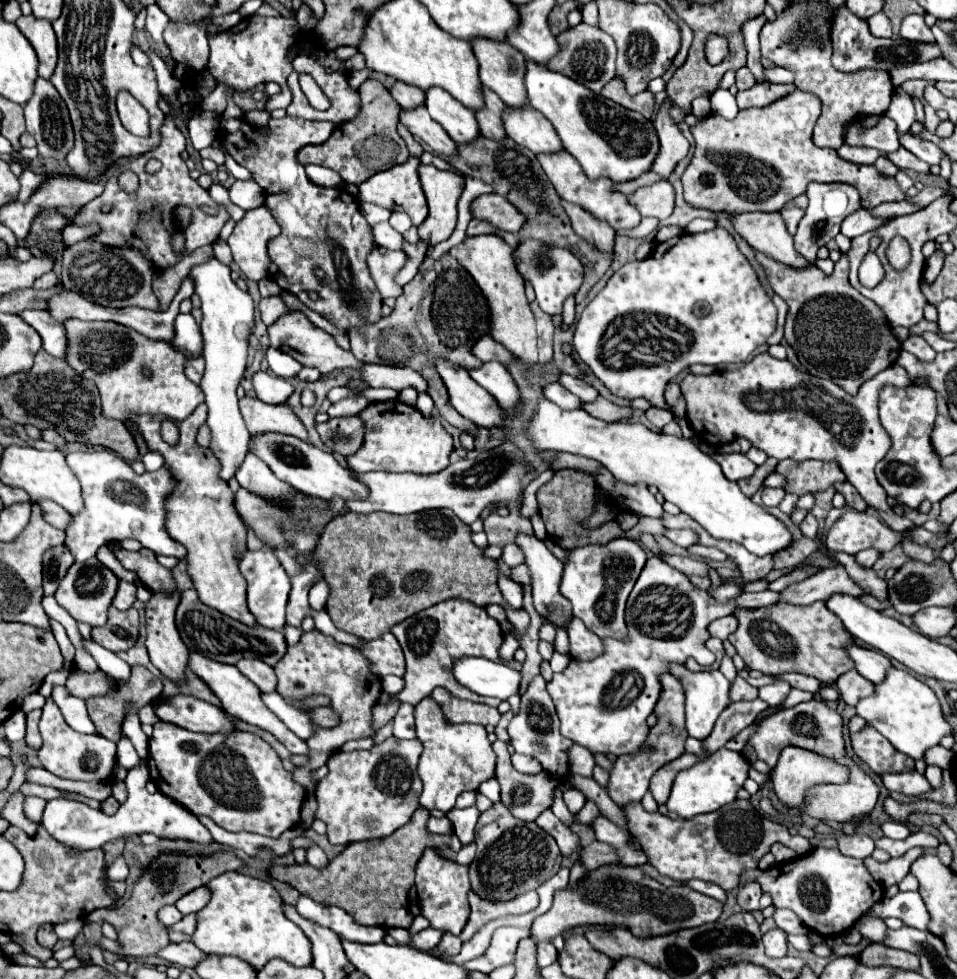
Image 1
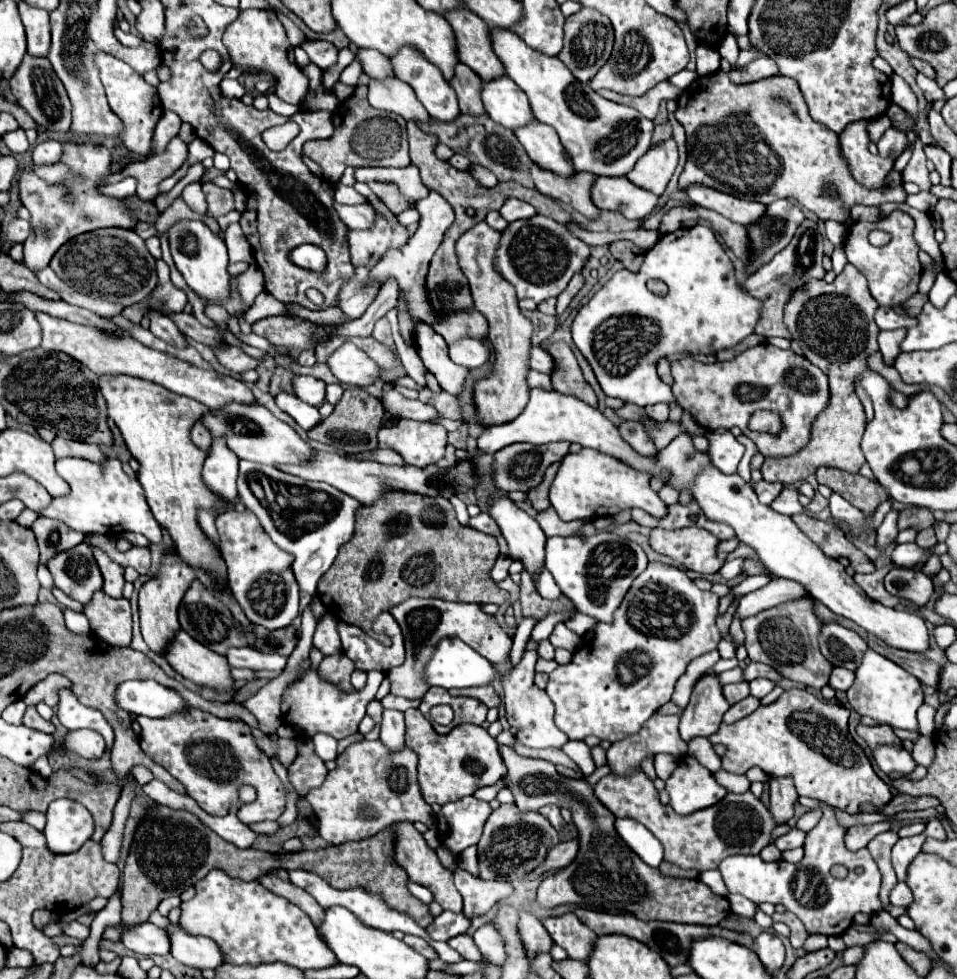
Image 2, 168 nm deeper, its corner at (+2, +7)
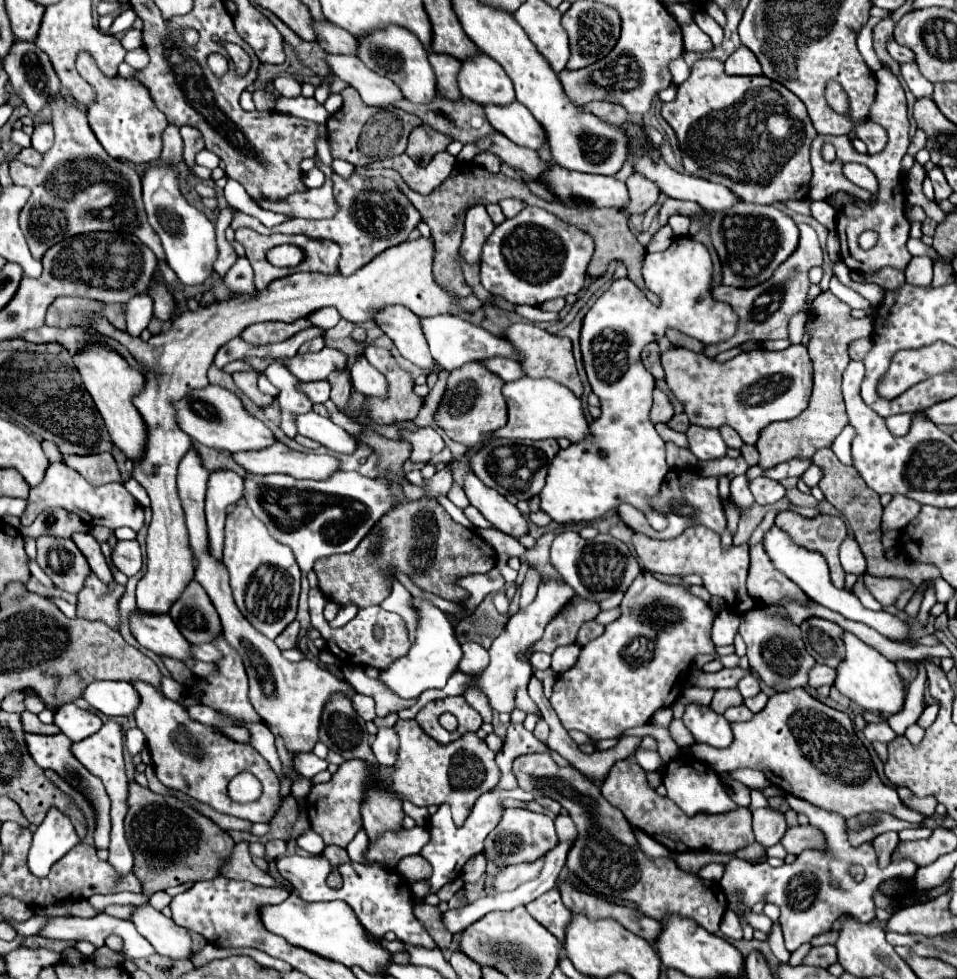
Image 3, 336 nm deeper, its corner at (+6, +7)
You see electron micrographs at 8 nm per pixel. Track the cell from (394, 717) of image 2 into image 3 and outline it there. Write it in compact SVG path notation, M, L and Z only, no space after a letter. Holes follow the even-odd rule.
M380 727L372 751L380 765L394 765L394 757L398 757L398 733L392 727Z

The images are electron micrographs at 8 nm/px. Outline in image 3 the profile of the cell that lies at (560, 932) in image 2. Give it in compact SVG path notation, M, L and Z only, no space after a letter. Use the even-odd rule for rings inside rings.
M556 889L544 893L542 897L538 897L536 901L532 901L530 905L526 905L528 913L542 923L558 941L564 943L566 939L566 925L572 919L572 913L564 907L560 893Z

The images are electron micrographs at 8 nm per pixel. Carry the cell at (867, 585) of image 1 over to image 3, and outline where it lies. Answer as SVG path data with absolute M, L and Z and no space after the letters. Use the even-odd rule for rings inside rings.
M780 511L774 521L784 529L798 545L818 551L826 557L830 567L830 577L836 587L844 587L844 569L838 561L838 547L846 539L846 523L836 515L816 515L812 519L802 517L794 511Z

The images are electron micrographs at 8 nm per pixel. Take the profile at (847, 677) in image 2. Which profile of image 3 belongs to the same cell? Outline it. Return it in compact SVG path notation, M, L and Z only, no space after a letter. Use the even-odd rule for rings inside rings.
M814 665L814 669L810 671L810 687L820 687L820 685L834 685L834 677L836 677L836 669L830 669L826 665Z

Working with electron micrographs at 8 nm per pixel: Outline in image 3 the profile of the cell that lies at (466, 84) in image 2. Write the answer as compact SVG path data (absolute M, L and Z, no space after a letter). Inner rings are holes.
M430 53L430 65L436 71L436 89L442 97L456 101L462 97L458 89L458 73L460 73L460 61L450 57L450 55L440 55L440 53Z

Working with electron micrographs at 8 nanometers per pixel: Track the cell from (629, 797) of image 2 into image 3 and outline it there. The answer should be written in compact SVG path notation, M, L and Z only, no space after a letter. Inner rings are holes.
M630 759L616 761L610 769L606 781L600 787L602 797L620 809L628 823L648 833L652 839L662 843L670 853L690 853L690 851L708 851L708 853L720 853L720 855L732 855L738 849L748 847L754 843L752 833L752 811L748 807L736 807L730 813L702 813L688 817L670 801L668 797L662 797L656 793L656 789L650 789L650 783L646 781L646 771Z

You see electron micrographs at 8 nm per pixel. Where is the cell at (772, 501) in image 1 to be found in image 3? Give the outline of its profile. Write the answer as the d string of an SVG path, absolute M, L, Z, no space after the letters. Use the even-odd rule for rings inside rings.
M758 477L758 479L750 481L750 491L752 491L756 503L760 503L760 505L776 503L786 493L786 489L778 481L768 479L768 477Z

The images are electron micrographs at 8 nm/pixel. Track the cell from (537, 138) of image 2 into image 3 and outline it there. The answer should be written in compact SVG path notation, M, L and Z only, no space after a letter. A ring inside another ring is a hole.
M514 101L506 107L486 105L484 111L486 111L490 125L498 133L502 133L510 141L514 141L516 145L538 151L546 143L546 133L542 129L542 125L532 117L532 113L522 103Z

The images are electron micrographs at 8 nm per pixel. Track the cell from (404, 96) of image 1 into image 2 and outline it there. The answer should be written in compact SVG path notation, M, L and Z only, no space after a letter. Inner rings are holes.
M358 47L356 59L360 61L360 65L362 65L362 69L364 69L364 73L368 77L378 77L378 79L394 77L394 73L390 69L390 63L388 63L388 57L378 53L376 49L362 49L362 47Z

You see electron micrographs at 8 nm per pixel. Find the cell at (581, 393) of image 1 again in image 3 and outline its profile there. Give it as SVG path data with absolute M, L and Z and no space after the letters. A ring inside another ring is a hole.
M436 315L430 319L422 319L422 329L428 339L432 357L446 371L454 371L454 369L462 367L464 363L484 361L490 357L510 357L514 361L522 361L522 353L518 353L518 349L514 349L514 345L510 345L510 341L504 341L504 337L496 337L496 335L488 333L486 329L460 319L458 315Z

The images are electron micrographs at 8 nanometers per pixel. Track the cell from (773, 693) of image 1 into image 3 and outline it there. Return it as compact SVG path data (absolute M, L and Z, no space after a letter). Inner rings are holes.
M746 675L740 679L738 689L740 689L742 697L754 697L760 691L760 681L756 675Z

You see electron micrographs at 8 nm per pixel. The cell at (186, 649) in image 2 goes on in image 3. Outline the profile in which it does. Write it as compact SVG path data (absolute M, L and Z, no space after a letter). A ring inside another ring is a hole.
M134 611L130 629L138 643L160 657L172 657L176 661L186 661L190 657L190 643L178 633L178 627L170 615L142 615Z

